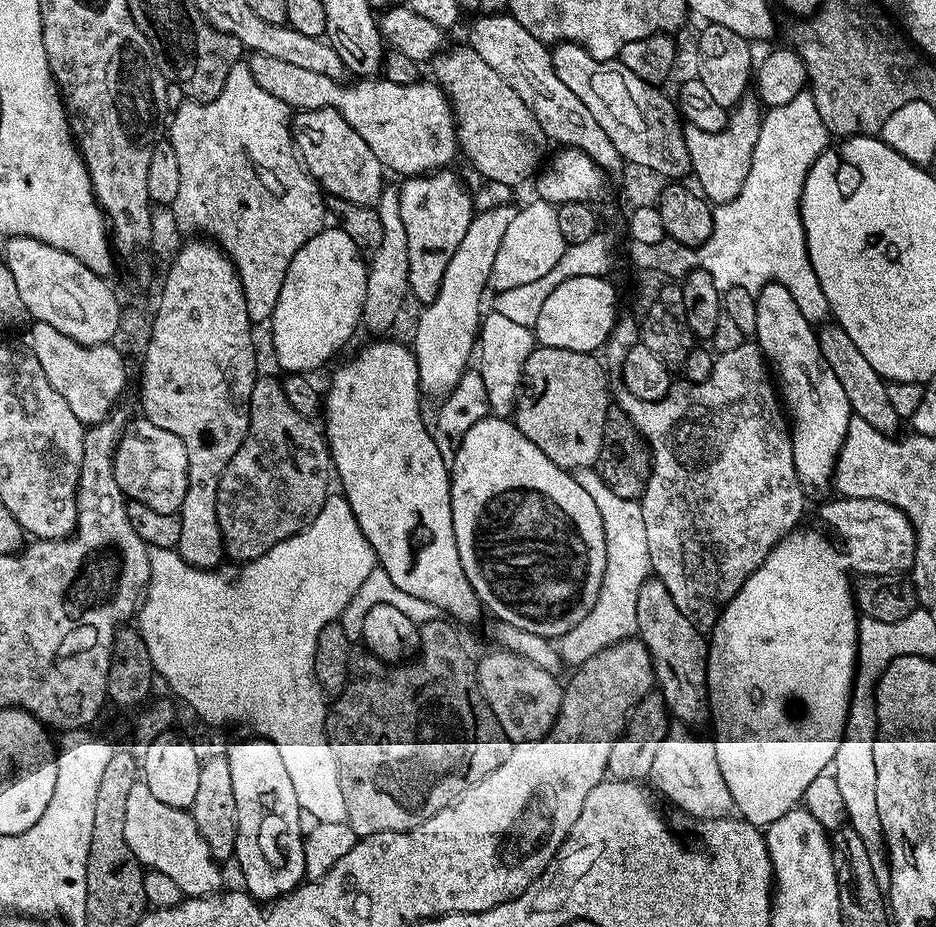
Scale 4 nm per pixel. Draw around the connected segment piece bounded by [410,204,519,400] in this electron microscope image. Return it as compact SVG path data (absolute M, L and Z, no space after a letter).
M500 204L475 213L461 245L454 250L446 266L438 294L421 307L424 309L416 320L416 337L410 340L410 347L416 354L420 391L425 397L444 399L469 367L482 322L482 294L487 291L490 270L493 269L503 235L518 211L517 205Z

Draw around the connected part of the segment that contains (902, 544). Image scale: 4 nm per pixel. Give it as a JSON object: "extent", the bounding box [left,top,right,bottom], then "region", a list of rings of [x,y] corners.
{"extent":[820,496,916,576],"region":[[[845,496],[835,499],[829,499],[824,502],[829,504],[821,506],[820,520],[828,528],[836,528],[835,539],[842,545],[843,559],[853,573],[861,576],[890,575],[904,574],[911,569],[916,553],[916,535],[910,518],[906,518],[898,506],[874,498]]]}

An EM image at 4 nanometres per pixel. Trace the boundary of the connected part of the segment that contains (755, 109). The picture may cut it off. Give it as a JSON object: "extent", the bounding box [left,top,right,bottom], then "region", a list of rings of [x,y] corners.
{"extent":[684,94,763,205],"region":[[[745,94],[722,130],[707,132],[698,130],[698,126],[693,124],[684,124],[686,150],[692,159],[690,172],[693,177],[696,175],[700,183],[699,191],[703,199],[717,205],[738,198],[738,190],[742,190],[742,182],[746,182],[746,174],[750,174],[750,162],[754,162],[754,146],[758,142],[758,130],[763,121],[759,99],[755,95]]]}

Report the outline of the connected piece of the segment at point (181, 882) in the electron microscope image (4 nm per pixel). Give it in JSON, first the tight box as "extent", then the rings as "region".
{"extent":[126,782,221,897],"region":[[[143,782],[136,783],[130,789],[126,801],[126,843],[130,845],[130,850],[134,850],[140,865],[158,874],[166,874],[185,897],[214,896],[221,891],[221,865],[212,857],[210,846],[206,838],[202,838],[198,822],[194,822],[191,811],[187,808],[166,806],[166,802],[161,802],[150,790],[150,786],[146,786]]]}

